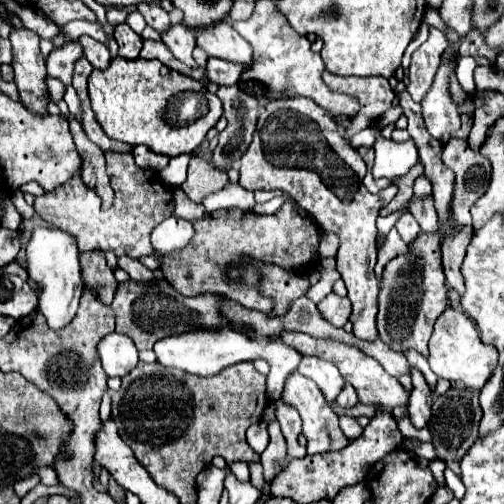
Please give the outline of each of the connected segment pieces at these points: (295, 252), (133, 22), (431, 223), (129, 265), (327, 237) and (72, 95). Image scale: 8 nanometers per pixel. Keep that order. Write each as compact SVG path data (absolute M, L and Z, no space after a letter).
M288 199L276 211L276 215L254 215L238 207L206 213L204 219L194 223L194 229L196 235L188 249L164 257L162 273L168 283L182 295L214 291L226 295L236 303L242 303L248 309L256 309L262 313L268 313L272 309L272 301L258 293L256 269L250 265L242 265L238 257L252 255L262 261L272 261L274 265L284 267L288 271L298 271L300 267L314 261L318 247L318 227L312 225L312 221L302 219L294 211L292 199Z
M132 11L132 13L128 13L128 17L126 17L126 25L128 25L130 29L134 29L136 33L142 33L142 29L146 27L146 21L144 21L144 17L142 17L138 11Z
M426 197L424 201L414 201L410 205L410 213L416 217L416 221L424 233L436 233L438 231L436 229L438 217L436 217L436 209L432 205L432 197Z
M118 257L118 267L124 269L130 275L130 279L134 279L134 281L152 281L152 279L156 279L154 271L150 271L138 259L132 259L132 257Z
M324 233L320 239L320 247L318 247L318 255L324 257L334 257L338 251L338 239L332 233Z
M68 85L68 87L66 87L66 93L64 93L64 101L66 101L68 109L72 111L72 115L76 117L76 121L80 121L80 119L82 119L82 105L80 105L80 99L78 99L76 91L72 89L72 85Z

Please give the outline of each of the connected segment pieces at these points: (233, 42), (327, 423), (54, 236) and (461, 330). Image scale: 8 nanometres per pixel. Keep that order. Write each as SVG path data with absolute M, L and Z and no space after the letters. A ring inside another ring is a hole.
M220 19L220 23L212 23L212 27L198 27L196 45L204 49L210 57L228 59L234 63L242 63L246 67L252 65L252 47L234 31L234 27Z
M294 371L292 375L288 375L280 399L300 413L300 417L302 417L302 435L308 439L306 449L308 449L310 455L326 453L326 451L338 451L340 447L348 445L348 439L344 437L344 433L338 427L338 415L326 403L324 395L320 393L320 389L316 387L316 383L312 379L308 379L308 377L300 375L298 371Z
M38 227L32 233L32 239L28 241L26 249L26 261L28 261L28 275L32 285L38 289L38 305L36 311L46 317L48 327L58 331L60 327L68 325L76 311L78 311L78 301L82 295L82 277L80 277L80 261L78 261L78 247L76 239L60 229L44 229Z
M448 307L436 320L432 336L428 344L430 369L452 383L460 383L468 389L482 389L486 379L496 367L498 353L494 347L482 343L476 327L471 319L463 312ZM463 314L463 319L455 319L455 315Z

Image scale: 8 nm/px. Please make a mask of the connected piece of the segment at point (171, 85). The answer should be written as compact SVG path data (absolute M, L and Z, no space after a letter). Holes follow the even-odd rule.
M114 57L108 69L92 71L88 79L88 91L90 91L92 109L96 113L98 123L112 139L124 141L128 145L146 145L152 151L164 153L170 157L194 153L200 147L200 143L206 139L206 133L222 117L220 99L214 93L210 93L202 81L196 81L192 77L186 77L184 73L166 69L160 61L154 61L154 59L146 61L138 57L134 61L126 61L124 57ZM134 63L136 63L136 69L134 69ZM148 75L154 75L154 77L148 79ZM182 93L204 95L206 109L202 109L198 119L192 123L186 123L186 125L168 123L168 117L165 120L165 115L168 112L169 102L172 109L172 99ZM140 119L142 119L142 125L140 125Z

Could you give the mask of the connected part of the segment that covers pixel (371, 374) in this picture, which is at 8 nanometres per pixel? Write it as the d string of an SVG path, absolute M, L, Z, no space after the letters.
M284 331L284 335L280 335L280 339L284 343L288 343L290 347L296 347L296 351L300 351L300 355L316 355L324 361L334 363L338 367L340 375L348 383L352 383L352 387L358 391L360 403L382 405L386 409L392 409L396 405L406 405L408 393L404 391L400 381L396 377L388 375L380 367L380 363L376 363L376 359L368 359L368 355L364 355L362 351L356 351L356 347L348 347L348 343L332 343L330 339L312 339L312 335L304 335L300 331Z

